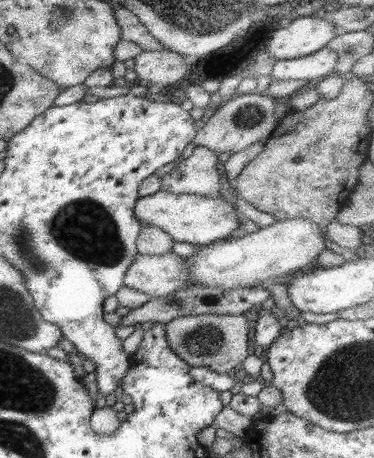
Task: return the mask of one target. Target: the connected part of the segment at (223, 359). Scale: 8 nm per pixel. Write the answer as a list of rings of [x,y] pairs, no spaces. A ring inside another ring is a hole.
[[[241,314],[188,315],[176,317],[162,326],[169,349],[191,368],[206,367],[218,374],[232,374],[249,355],[247,353],[249,327]]]

